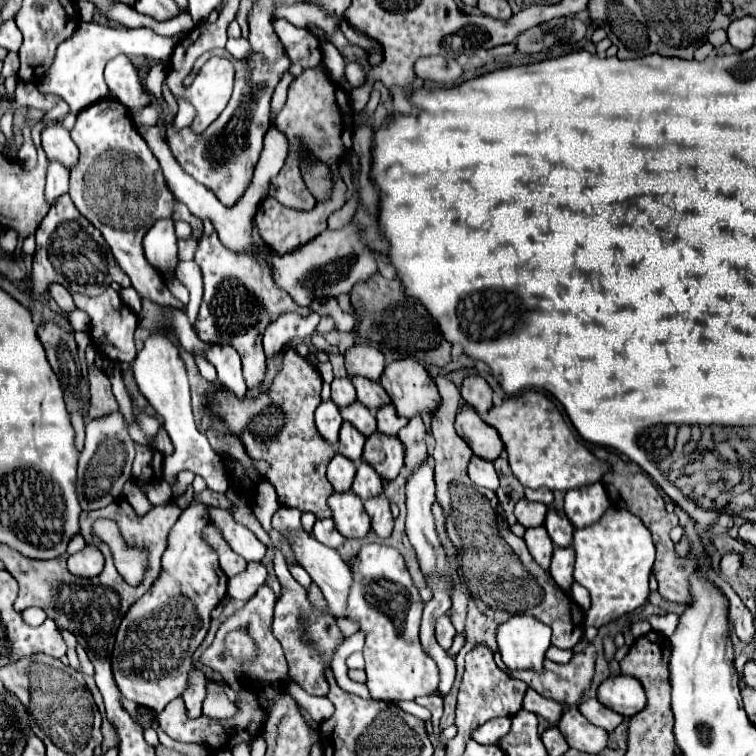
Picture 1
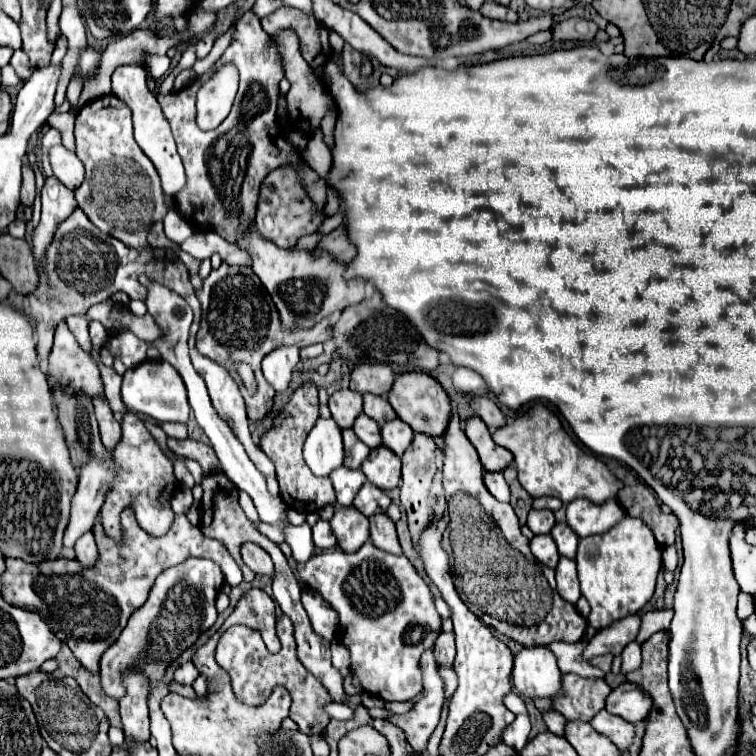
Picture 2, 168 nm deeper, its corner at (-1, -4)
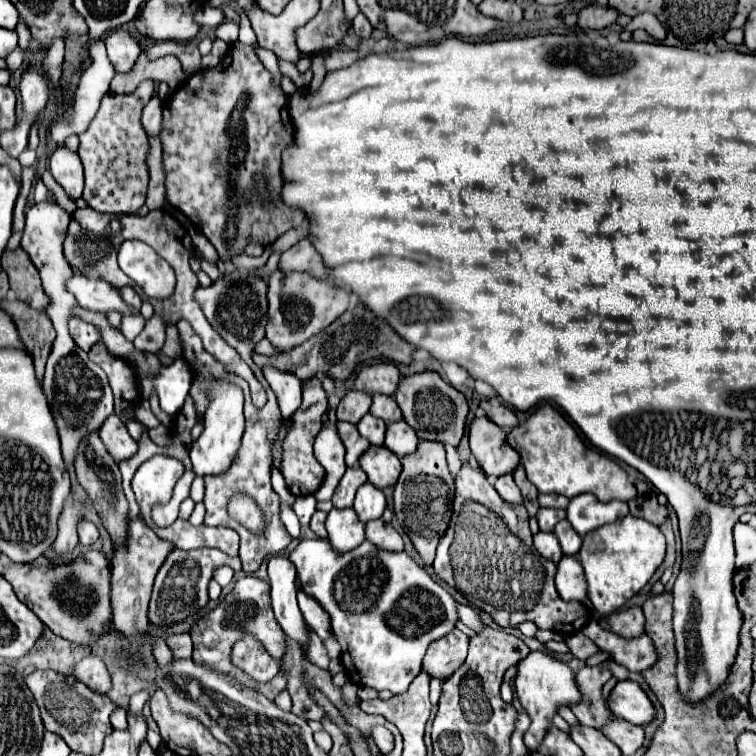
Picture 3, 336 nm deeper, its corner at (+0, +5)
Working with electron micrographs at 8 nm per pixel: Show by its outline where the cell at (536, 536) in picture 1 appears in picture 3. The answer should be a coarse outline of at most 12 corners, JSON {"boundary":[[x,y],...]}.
{"boundary":[[538,531],[534,547],[542,557],[558,563],[562,559],[558,539]]}

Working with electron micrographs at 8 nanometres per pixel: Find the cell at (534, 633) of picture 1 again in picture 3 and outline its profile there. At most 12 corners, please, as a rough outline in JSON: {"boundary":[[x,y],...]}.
{"boundary":[[530,651],[514,679],[532,725],[530,751],[542,743],[558,705],[580,701],[570,667]]}

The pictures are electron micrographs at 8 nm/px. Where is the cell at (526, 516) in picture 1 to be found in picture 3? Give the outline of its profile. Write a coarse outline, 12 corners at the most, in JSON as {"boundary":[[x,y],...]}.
{"boundary":[[538,509],[536,519],[542,531],[552,531],[560,521],[556,509]]}

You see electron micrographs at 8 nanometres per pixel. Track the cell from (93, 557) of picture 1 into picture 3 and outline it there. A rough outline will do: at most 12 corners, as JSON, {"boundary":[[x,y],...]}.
{"boundary":[[90,521],[78,523],[82,545],[92,545],[98,539],[98,529]]}

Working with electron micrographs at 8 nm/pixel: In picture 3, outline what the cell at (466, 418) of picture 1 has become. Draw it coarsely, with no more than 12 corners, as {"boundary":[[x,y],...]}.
{"boundary":[[486,417],[472,421],[470,449],[490,479],[520,455]]}

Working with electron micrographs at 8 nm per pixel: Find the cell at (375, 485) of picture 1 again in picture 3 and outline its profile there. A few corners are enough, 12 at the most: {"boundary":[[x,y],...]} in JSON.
{"boundary":[[364,483],[354,499],[354,511],[368,523],[382,517],[382,489]]}

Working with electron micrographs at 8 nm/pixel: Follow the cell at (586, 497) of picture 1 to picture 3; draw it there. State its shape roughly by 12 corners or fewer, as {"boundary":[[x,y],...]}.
{"boundary":[[582,493],[566,513],[584,537],[606,523],[626,517],[628,503],[602,503]]}

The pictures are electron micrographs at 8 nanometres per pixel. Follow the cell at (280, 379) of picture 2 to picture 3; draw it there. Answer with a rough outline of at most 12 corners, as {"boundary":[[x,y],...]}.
{"boundary":[[272,365],[262,373],[284,419],[300,407],[302,381]]}

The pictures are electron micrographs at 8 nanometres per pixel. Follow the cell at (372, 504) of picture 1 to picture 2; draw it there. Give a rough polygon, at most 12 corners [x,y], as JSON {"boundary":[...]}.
{"boundary":[[387,514],[369,518],[371,542],[401,554],[395,524]]}

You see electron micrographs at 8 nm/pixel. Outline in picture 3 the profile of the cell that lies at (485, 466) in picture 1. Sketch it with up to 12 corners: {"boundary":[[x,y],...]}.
{"boundary":[[512,475],[494,481],[496,491],[508,503],[522,503]]}

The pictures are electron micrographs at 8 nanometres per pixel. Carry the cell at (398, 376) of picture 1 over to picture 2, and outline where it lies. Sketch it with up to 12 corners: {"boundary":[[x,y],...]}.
{"boundary":[[429,374],[397,376],[387,400],[415,432],[441,438],[451,418]]}

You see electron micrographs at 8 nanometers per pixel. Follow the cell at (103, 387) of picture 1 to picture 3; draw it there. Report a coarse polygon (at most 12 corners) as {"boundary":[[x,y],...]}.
{"boundary":[[118,415],[100,427],[100,439],[116,459],[128,459],[138,445]]}

